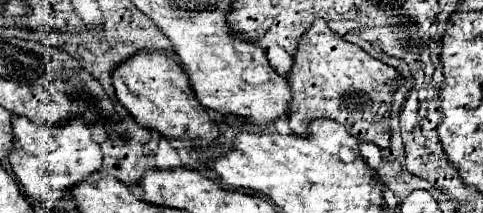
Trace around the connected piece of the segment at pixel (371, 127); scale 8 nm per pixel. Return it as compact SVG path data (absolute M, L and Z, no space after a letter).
M316 19L300 37L294 53L294 65L288 73L288 83L292 87L288 119L294 133L304 135L306 121L328 117L344 125L350 135L360 135L362 141L388 147L392 93L402 85L402 77L394 67L370 57L358 45L338 37L324 19Z

